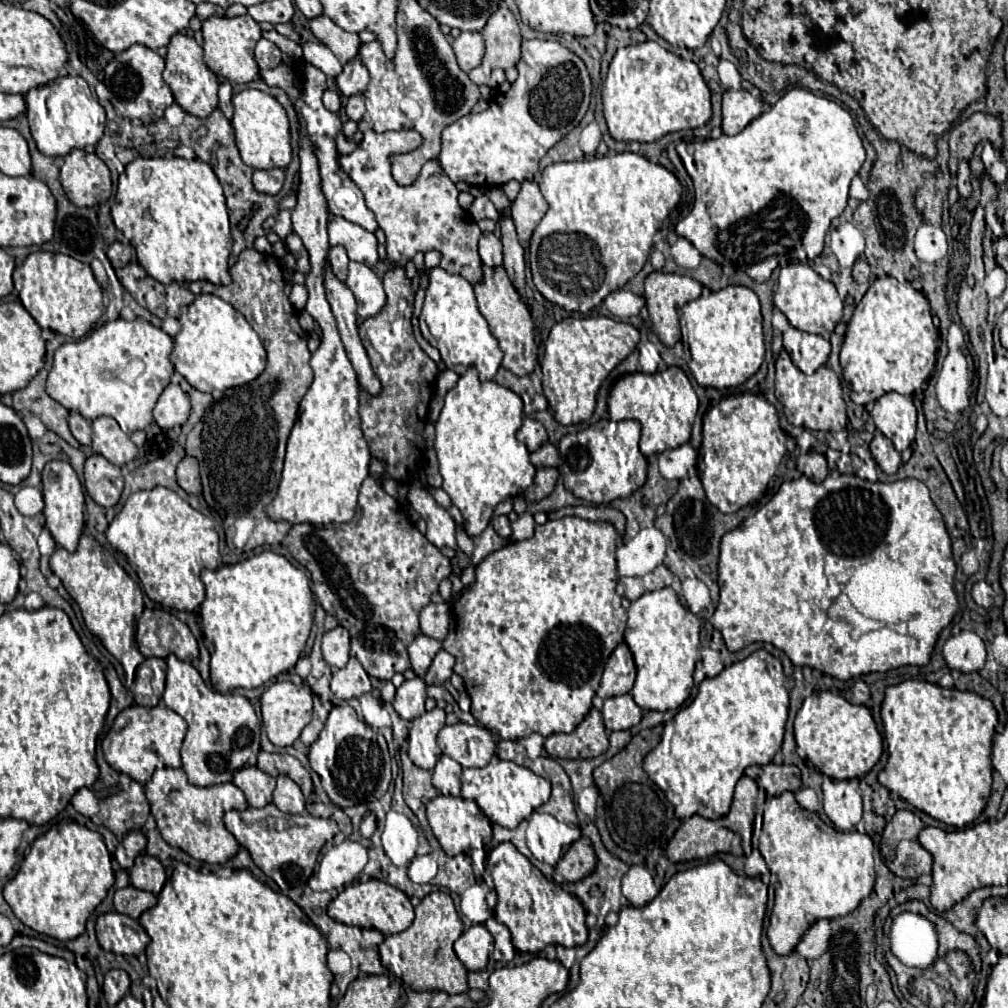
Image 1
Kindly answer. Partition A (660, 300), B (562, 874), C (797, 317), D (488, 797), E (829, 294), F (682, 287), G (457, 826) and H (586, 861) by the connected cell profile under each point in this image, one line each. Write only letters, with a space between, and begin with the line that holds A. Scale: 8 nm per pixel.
A F
B H
C E
D
G

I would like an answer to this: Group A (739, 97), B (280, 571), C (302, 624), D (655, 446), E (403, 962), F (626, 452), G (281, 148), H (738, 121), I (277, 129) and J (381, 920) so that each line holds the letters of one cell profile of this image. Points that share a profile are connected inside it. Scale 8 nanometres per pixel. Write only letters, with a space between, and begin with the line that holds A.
A H
B C
D
E
F
G I
J

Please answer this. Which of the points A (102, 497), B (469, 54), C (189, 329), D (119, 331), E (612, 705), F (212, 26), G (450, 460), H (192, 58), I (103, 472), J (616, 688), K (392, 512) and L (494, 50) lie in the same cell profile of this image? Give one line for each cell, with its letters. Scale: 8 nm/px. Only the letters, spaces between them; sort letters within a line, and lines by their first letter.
A I
B
C
D
E
F
G
H
J
K
L

